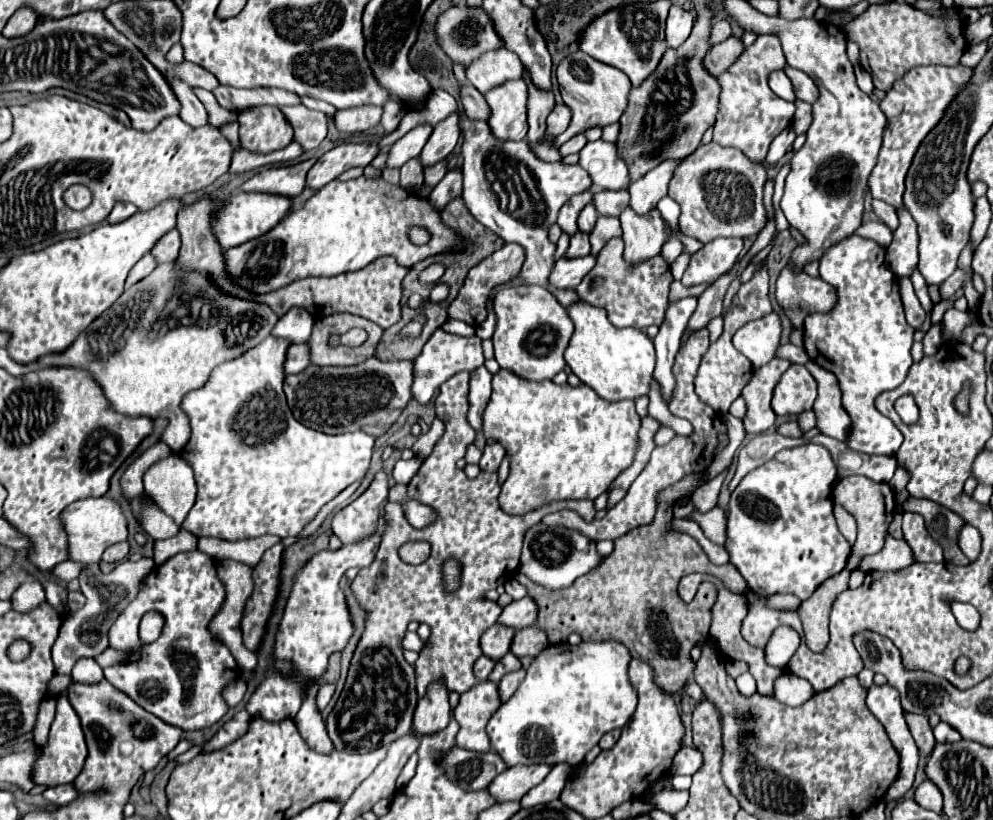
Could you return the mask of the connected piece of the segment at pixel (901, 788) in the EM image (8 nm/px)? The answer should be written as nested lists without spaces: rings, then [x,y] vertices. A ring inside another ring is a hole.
[[[872,684],[868,690],[866,704],[868,704],[870,712],[882,722],[894,748],[898,748],[898,752],[900,752],[902,764],[900,764],[898,780],[886,792],[886,800],[898,800],[910,790],[910,786],[914,782],[916,764],[918,764],[918,748],[904,722],[900,696],[898,696],[896,688],[892,688],[890,684],[882,684],[882,686]]]

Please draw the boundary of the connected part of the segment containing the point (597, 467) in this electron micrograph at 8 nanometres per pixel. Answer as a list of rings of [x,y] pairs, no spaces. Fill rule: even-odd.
[[[500,370],[492,380],[492,398],[484,412],[484,434],[500,442],[510,456],[510,474],[500,492],[502,510],[508,514],[526,514],[552,500],[596,500],[632,464],[638,448],[638,428],[640,416],[632,400],[612,404],[584,384],[572,388],[570,384],[558,386],[552,380],[528,382],[514,372]]]

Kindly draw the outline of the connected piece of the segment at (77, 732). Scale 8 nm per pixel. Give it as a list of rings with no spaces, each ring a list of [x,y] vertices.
[[[68,696],[58,698],[58,708],[56,708],[56,718],[50,726],[50,738],[48,744],[42,748],[42,756],[36,762],[34,768],[34,782],[44,784],[44,786],[58,786],[58,784],[70,784],[82,770],[84,760],[86,760],[86,742],[84,742],[84,732],[78,720],[78,714],[70,706]]]

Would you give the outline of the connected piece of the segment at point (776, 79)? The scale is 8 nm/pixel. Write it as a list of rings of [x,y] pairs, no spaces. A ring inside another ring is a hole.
[[[774,70],[770,74],[770,88],[774,90],[776,96],[788,100],[788,102],[796,102],[796,96],[794,96],[794,88],[790,84],[790,78],[786,76],[784,70]]]

